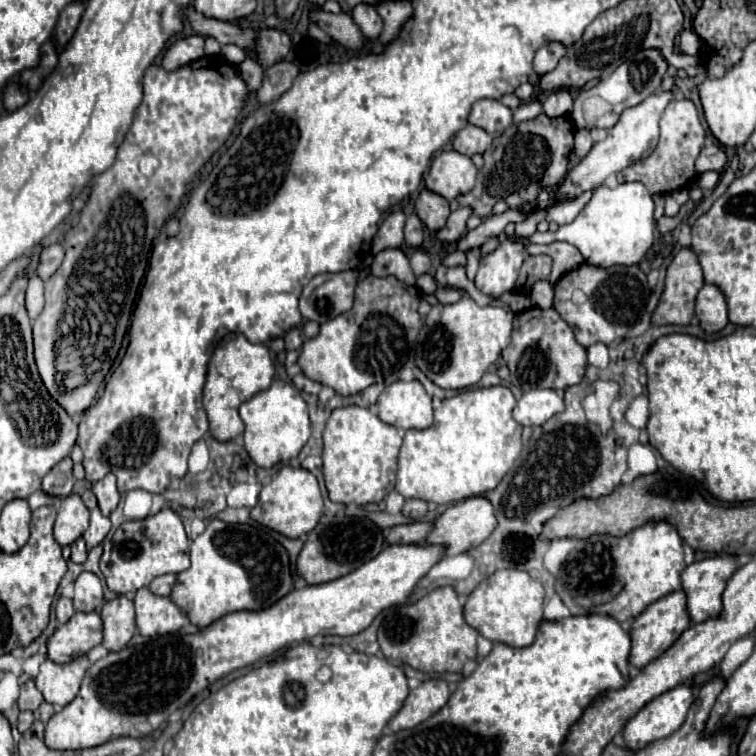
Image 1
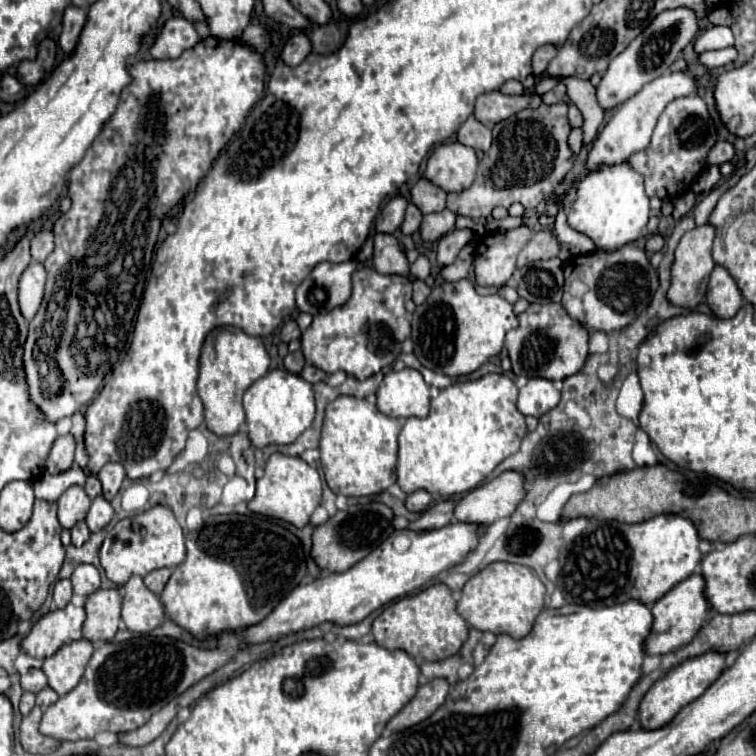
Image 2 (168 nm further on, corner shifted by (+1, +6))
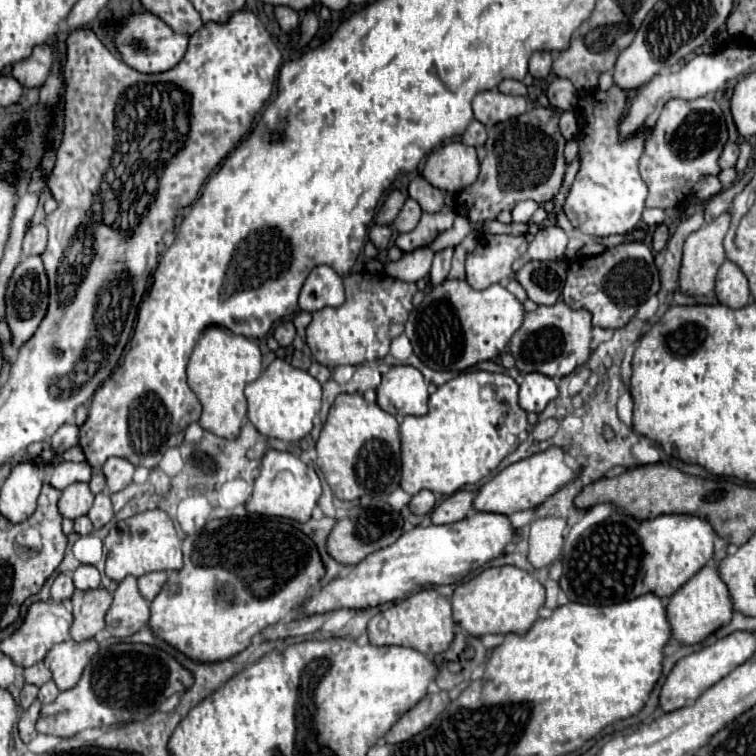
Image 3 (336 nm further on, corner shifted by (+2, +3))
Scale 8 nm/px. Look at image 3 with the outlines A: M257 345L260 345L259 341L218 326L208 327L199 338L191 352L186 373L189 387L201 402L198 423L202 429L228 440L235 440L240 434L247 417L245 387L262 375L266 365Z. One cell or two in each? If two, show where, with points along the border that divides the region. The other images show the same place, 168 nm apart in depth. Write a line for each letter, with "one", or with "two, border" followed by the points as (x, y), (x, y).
A: one

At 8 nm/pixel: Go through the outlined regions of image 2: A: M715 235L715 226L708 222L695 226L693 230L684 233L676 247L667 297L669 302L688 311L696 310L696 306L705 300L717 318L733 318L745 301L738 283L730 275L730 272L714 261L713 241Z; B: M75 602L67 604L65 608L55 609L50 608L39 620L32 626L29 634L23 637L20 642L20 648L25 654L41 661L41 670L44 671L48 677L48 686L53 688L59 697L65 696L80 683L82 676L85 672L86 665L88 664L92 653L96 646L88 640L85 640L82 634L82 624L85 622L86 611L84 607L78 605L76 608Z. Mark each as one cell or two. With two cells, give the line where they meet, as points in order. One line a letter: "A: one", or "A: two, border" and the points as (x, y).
A: two, border (716, 264), (709, 275), (704, 295), (705, 299)
B: two, border (82, 637), (61, 645), (51, 655), (41, 661)

